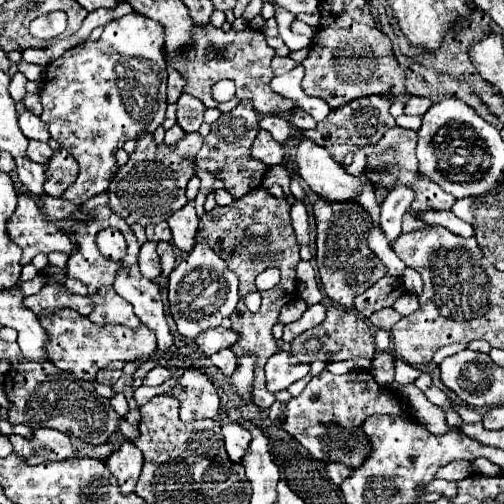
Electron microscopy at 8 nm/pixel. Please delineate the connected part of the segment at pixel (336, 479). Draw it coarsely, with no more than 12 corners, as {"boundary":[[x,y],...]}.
{"boundary":[[324,462],[328,478],[342,484],[350,470],[340,462]]}

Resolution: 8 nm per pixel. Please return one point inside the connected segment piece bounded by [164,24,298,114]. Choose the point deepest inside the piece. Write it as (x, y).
(212, 54)

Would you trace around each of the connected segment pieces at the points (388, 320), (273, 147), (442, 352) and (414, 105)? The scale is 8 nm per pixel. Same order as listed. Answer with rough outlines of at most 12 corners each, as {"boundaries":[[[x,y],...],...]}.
{"boundaries":[[[382,308],[370,316],[372,326],[390,330],[400,314]],[[266,130],[256,136],[252,154],[268,166],[284,164],[284,148]],[[450,344],[434,354],[434,362],[440,364],[446,356],[464,350],[466,344]],[[410,96],[404,114],[424,116],[432,100]]]}

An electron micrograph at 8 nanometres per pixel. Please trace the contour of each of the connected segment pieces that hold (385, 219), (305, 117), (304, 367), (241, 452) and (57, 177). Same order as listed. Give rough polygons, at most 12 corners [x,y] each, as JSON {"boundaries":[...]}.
{"boundaries":[[[410,186],[392,188],[382,202],[380,226],[390,242],[414,202]],[[294,110],[292,124],[300,130],[316,126],[316,120],[304,112]],[[276,352],[264,371],[270,392],[288,388],[310,372],[290,352]],[[224,424],[230,462],[242,462],[250,446],[250,432],[240,424]],[[64,148],[48,164],[46,194],[60,198],[78,176]]]}

